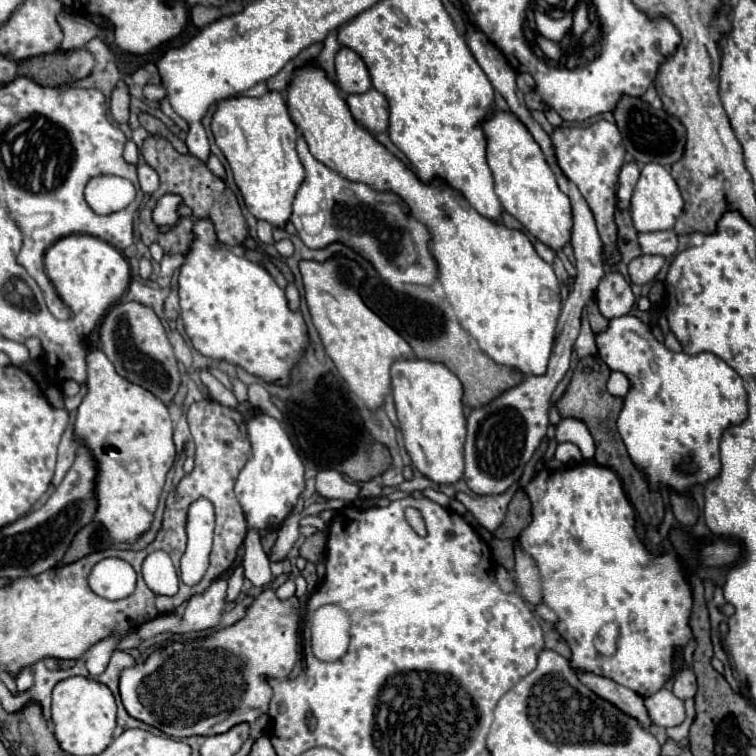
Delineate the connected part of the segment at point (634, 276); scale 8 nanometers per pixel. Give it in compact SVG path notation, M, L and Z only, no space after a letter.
M643 254L634 258L630 264L628 264L628 274L630 274L630 280L638 286L644 286L648 282L652 282L656 278L656 274L660 272L660 268L664 266L666 259L664 256L658 255L646 255Z

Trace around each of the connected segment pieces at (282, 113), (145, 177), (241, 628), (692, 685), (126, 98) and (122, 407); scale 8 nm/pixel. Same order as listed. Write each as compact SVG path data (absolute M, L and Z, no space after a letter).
M278 92L262 98L236 96L222 100L212 116L212 134L226 156L234 182L250 214L284 228L292 214L292 200L304 180L304 166L296 154L296 126Z
M142 164L138 166L138 180L140 180L140 186L142 186L142 192L146 194L152 194L156 188L158 188L158 174L152 166L148 164Z
M266 588L248 608L246 616L212 636L188 642L168 642L164 648L154 650L146 662L120 672L120 698L126 712L168 736L210 736L212 728L232 714L242 714L248 710L266 712L272 688L262 680L262 676L274 676L286 680L298 658L298 598L278 600L272 588Z
M682 668L676 676L674 676L674 690L672 690L680 700L688 700L694 698L696 694L696 676L690 668Z
M120 82L116 86L116 90L112 92L112 100L110 100L110 114L114 116L114 120L118 124L124 124L128 122L128 116L130 116L130 94L128 94L128 88L124 82Z
M92 350L88 362L88 394L76 414L76 438L82 440L98 460L96 520L104 524L116 542L132 544L150 530L162 486L174 464L176 448L172 440L172 420L168 406L160 404L152 392L128 384L116 374L112 362L100 350Z

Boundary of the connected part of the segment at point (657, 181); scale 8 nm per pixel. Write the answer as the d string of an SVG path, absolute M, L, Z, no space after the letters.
M656 162L644 164L640 170L640 180L632 194L632 222L638 232L656 232L656 230L672 230L676 224L676 218L684 210L684 200L678 190L676 180L670 176L670 172Z

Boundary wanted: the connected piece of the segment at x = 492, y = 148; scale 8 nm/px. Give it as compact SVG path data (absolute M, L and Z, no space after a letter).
M496 112L494 118L484 122L484 134L488 140L488 164L494 174L496 196L500 198L504 210L550 250L556 252L564 248L570 242L572 232L570 200L558 188L556 176L544 160L540 146L532 140L532 134L512 112Z

